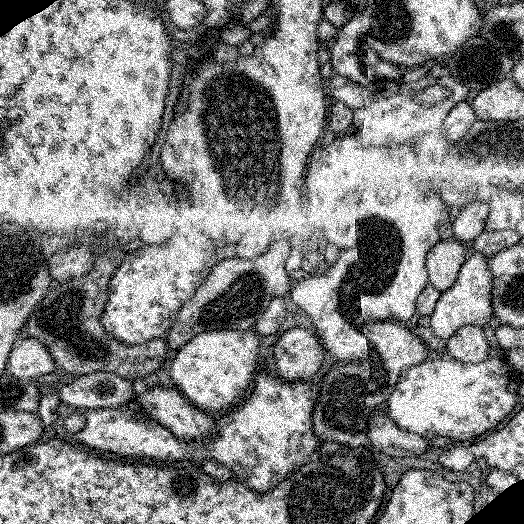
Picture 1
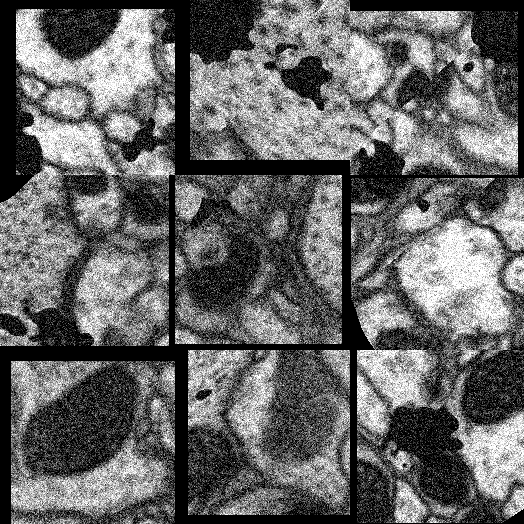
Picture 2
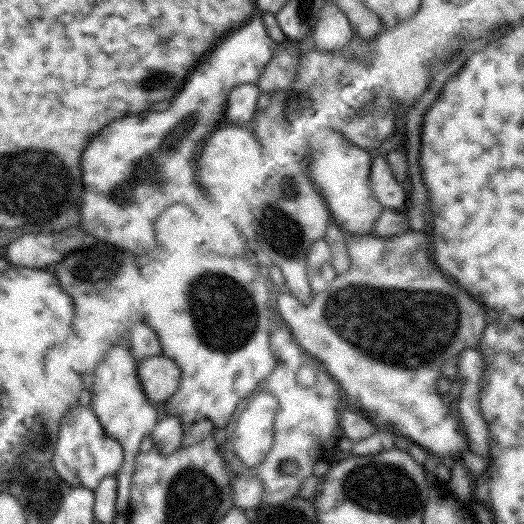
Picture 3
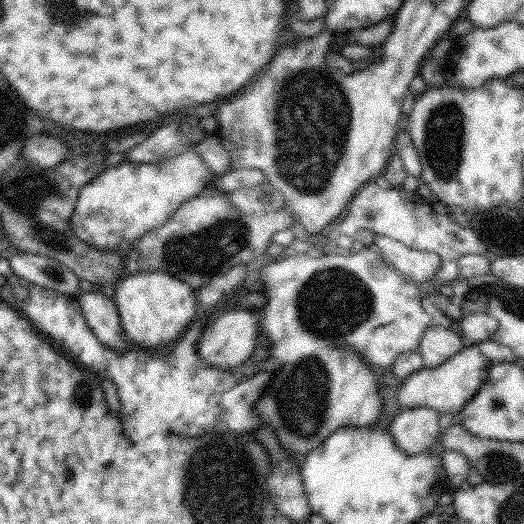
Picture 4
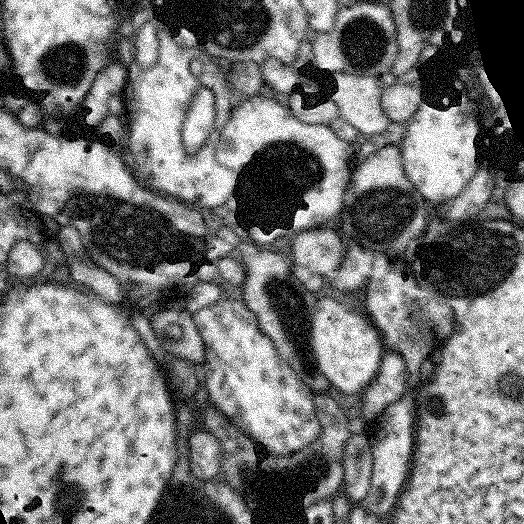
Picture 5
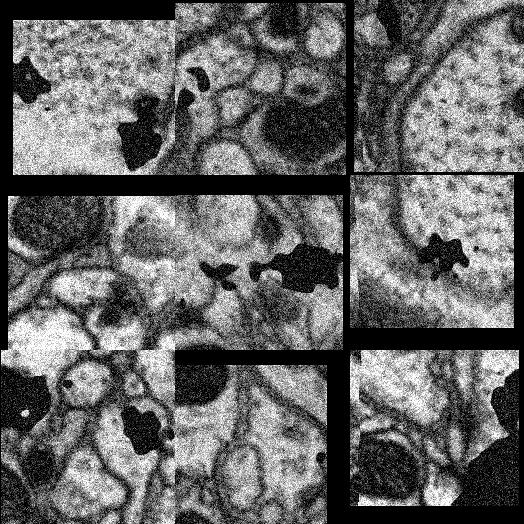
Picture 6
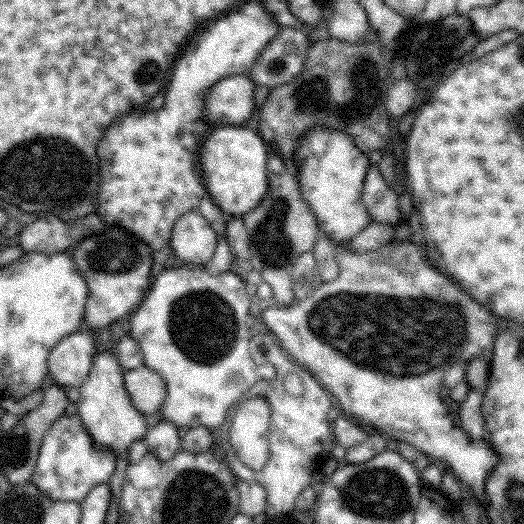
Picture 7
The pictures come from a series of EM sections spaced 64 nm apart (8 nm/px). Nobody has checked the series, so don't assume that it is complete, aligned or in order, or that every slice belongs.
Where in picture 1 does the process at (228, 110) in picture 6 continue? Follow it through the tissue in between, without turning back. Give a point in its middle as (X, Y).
(169, 406)

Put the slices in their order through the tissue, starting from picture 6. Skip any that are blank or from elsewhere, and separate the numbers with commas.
6, 2, 3, 7, 4, 1, 5

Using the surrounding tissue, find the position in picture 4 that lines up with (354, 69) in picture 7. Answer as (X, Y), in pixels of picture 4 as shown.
(22, 206)

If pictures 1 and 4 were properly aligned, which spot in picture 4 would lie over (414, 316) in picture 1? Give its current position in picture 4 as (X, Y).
(387, 367)

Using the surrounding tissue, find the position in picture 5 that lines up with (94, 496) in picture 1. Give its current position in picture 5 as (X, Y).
(444, 484)

